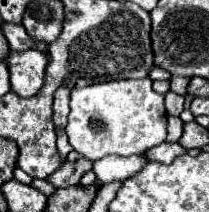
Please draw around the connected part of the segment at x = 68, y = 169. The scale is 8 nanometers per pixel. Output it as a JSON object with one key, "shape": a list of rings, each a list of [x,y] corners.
{"shape":[[[80,158],[78,162],[64,162],[62,168],[58,168],[48,182],[54,184],[54,188],[68,188],[68,186],[76,186],[80,182],[80,178],[92,170],[92,162],[86,162],[86,158]]]}

